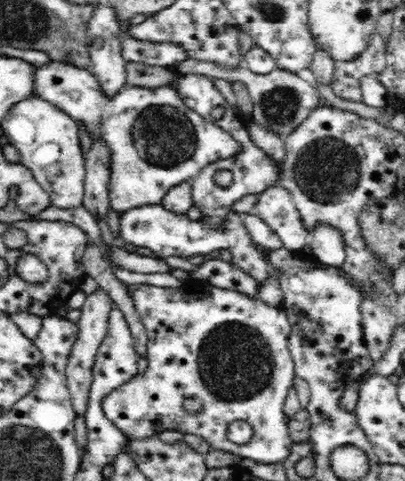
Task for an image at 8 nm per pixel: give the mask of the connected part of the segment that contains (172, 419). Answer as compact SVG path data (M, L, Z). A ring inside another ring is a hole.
M195 281L185 284L180 288L142 284L131 292L134 309L148 337L148 366L143 373L103 397L101 407L104 414L121 431L127 431L131 440L145 439L162 431L179 431L198 435L209 447L221 449L221 453L233 454L240 459L247 458L257 463L282 463L294 446L288 436L283 405L296 375L288 340L292 335L292 324L286 311L241 291L221 289ZM187 397L199 399L203 405L199 413L185 411L183 401ZM237 420L249 422L254 429L253 437L244 446L238 446L226 436L230 423Z

